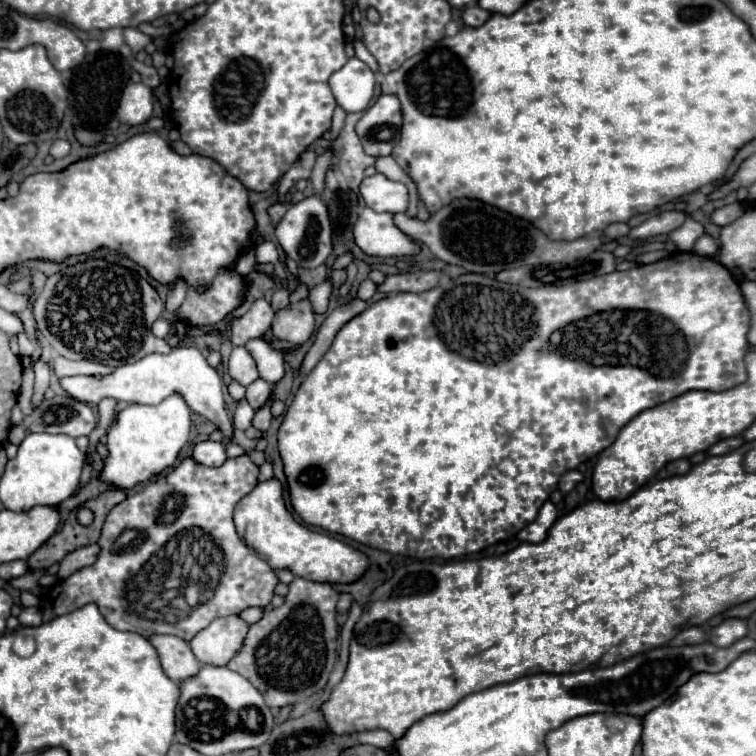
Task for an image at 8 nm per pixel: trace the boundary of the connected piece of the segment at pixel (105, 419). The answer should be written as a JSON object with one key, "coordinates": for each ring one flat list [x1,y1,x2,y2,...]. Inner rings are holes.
{"coordinates":[[102,399,100,403,98,403,98,415,100,415,100,421,98,421,98,427,90,433,90,447,88,447,88,451,86,451,86,457,94,451,94,445,100,441,100,437,104,437,106,435,106,431,108,431,108,427,110,427,110,423,112,423,112,419,114,419,114,415,116,415,116,405,118,405,118,401,116,399]]}

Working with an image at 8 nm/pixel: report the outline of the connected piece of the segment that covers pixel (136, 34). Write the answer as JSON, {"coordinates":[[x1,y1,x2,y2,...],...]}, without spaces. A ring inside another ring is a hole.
{"coordinates":[[124,29,124,43,134,51,138,53,140,49,144,49,148,43,150,43,150,37,140,33,138,29]]}

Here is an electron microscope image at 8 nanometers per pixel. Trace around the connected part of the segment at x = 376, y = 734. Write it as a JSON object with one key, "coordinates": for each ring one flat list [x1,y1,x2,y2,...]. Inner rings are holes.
{"coordinates":[[376,729,376,731,364,731,364,733,358,733,358,739,362,743,370,743,370,745,376,745,376,747,390,747,394,737,388,733,388,731,382,731,382,729]]}

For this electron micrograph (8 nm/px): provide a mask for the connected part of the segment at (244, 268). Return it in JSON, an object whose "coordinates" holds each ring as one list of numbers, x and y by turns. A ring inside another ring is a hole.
{"coordinates":[[248,251,248,253,244,253,244,255,240,255,240,259,236,261,236,271,240,273,240,275,250,275,252,273,252,269,254,269,254,265,256,265,256,259,254,259,254,251]]}

